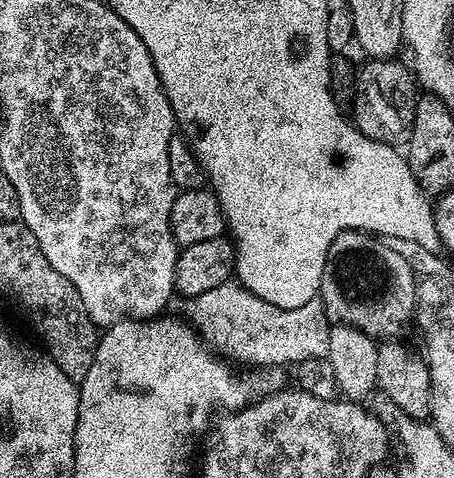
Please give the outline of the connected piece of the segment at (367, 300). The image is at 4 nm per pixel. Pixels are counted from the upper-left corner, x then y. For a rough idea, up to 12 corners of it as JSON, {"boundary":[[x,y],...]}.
{"boundary":[[364,229],[335,236],[334,323],[389,340],[414,321],[419,278]]}

